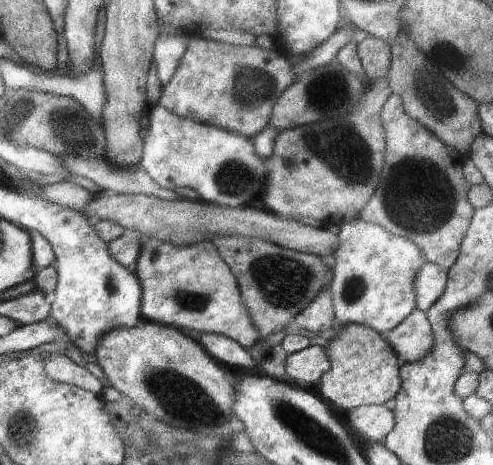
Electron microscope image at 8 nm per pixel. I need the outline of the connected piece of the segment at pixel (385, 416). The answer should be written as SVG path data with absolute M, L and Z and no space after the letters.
M390 404L360 406L348 415L351 426L369 442L384 442L395 424Z

